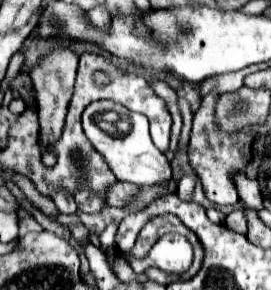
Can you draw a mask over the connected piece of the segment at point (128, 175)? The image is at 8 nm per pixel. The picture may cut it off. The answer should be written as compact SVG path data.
M90 104L86 110L84 110L84 116L82 116L82 126L84 126L84 132L88 136L88 140L92 142L92 146L104 156L106 164L110 166L110 170L116 174L118 180L124 180L124 182L132 182L136 186L154 186L158 184L160 180L166 180L166 178L172 178L172 168L170 168L170 162L166 160L166 156L154 146L152 138L150 138L150 132L148 132L148 118L142 116L142 114L136 114L136 112L128 112L128 110L120 110L120 120L116 124L110 124L112 128L104 130L102 124L106 122L100 122L100 114L104 110L96 110L96 104Z

